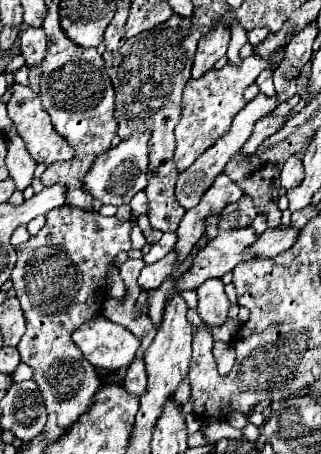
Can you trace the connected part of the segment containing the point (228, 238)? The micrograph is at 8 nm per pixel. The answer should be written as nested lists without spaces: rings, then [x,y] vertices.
[[[232,229],[232,231],[220,231],[212,241],[206,245],[196,245],[198,253],[192,259],[192,265],[188,271],[178,275],[174,279],[176,289],[196,289],[210,277],[222,277],[224,273],[232,271],[242,261],[252,259],[250,255],[244,255],[244,249],[256,241],[256,233],[246,229]]]

